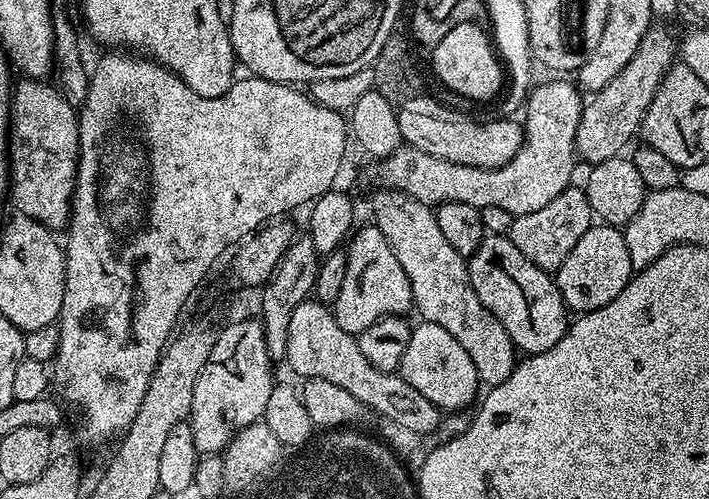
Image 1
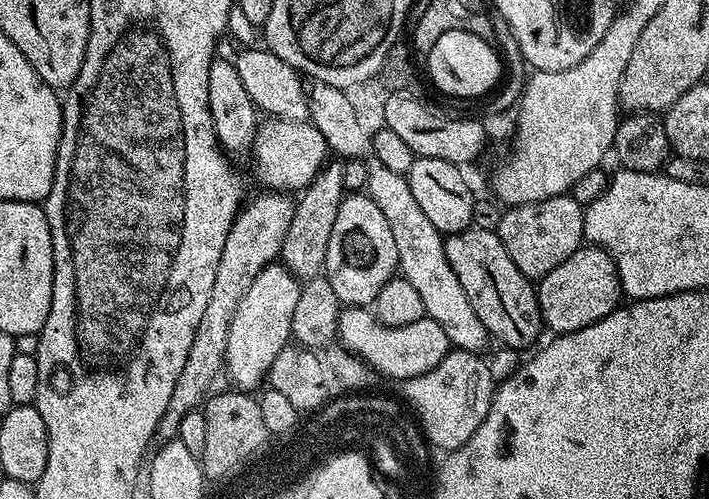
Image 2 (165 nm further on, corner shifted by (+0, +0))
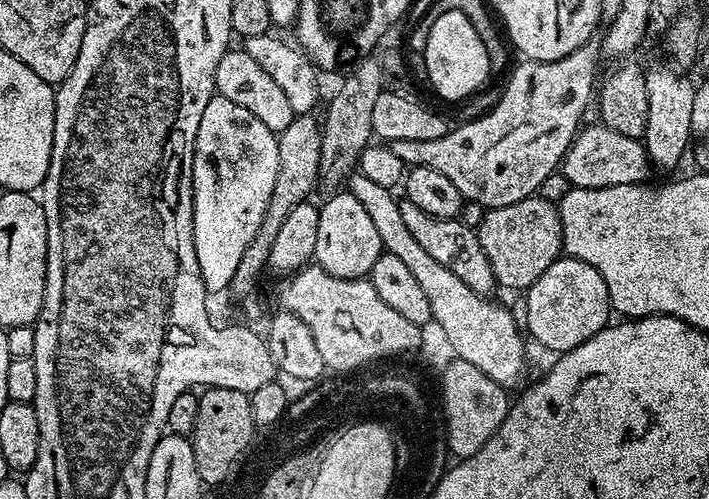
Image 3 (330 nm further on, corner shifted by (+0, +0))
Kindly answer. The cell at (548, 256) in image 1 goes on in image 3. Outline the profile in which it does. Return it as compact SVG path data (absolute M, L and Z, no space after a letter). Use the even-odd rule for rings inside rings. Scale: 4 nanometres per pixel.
M538 194L522 198L520 202L514 202L510 206L487 209L480 227L475 229L475 234L480 240L480 249L490 262L490 270L499 287L518 288L514 290L528 289L534 282L538 282L538 278L542 278L542 274L546 274L549 266L559 260L564 252L560 209L553 201L542 198Z

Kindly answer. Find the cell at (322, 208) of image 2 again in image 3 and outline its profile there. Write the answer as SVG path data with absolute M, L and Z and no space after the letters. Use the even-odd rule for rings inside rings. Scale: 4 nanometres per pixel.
M369 58L360 61L347 73L348 77L340 84L340 89L328 104L328 113L322 116L322 150L320 151L321 181L336 184L347 181L350 173L359 165L362 150L373 139L370 118L374 114L374 101L381 92L379 59Z

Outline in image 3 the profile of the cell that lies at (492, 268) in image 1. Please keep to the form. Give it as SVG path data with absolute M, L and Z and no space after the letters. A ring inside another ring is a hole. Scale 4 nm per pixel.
M407 198L400 200L400 209L402 210L402 222L406 222L410 234L422 245L422 250L430 254L430 258L442 262L446 270L451 270L457 278L462 278L470 290L474 290L480 296L488 296L491 288L494 288L496 279L490 270L490 262L486 254L480 249L480 240L477 238L473 229L467 228L459 218L447 220L437 216L427 216L414 202Z

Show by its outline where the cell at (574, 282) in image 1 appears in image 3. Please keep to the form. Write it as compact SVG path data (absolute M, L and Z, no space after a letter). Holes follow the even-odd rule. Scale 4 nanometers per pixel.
M567 254L561 255L549 266L546 274L538 278L538 282L526 289L526 297L529 318L527 335L558 353L582 346L586 338L594 338L594 334L610 323L612 303L602 274L598 274L590 262L582 262Z

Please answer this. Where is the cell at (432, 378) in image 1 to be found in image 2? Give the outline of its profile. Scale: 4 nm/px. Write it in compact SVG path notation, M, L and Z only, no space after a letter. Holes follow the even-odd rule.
M345 307L340 314L338 340L347 351L353 352L356 357L373 373L389 376L393 382L409 380L415 376L426 374L434 370L446 358L450 345L446 338L446 330L438 326L428 316L423 316L418 322L410 322L406 326L386 326L367 307Z

